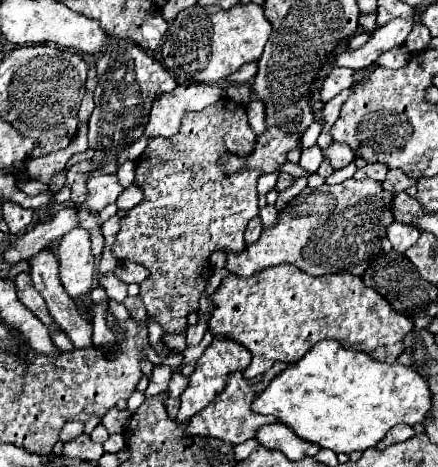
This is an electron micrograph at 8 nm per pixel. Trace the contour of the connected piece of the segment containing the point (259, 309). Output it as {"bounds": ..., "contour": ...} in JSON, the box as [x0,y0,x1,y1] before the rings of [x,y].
{"bounds":[209,264,413,380],"contour":[[[293,264],[263,268],[253,278],[229,274],[211,300],[215,302],[215,310],[209,318],[209,330],[217,338],[231,338],[243,344],[253,356],[243,371],[247,380],[267,372],[275,360],[285,364],[299,362],[325,338],[339,340],[343,348],[361,350],[379,362],[393,364],[403,352],[405,334],[413,330],[413,322],[395,312],[359,276],[331,274],[313,278]]]}

